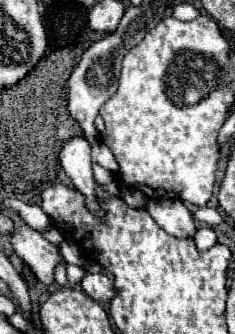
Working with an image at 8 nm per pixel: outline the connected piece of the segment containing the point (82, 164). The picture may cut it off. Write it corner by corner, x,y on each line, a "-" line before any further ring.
73,136
69,138
59,154
59,162
63,166
63,170
69,174
69,178
73,180
75,188
87,198
87,208
91,212
95,212
97,216
101,216
101,208
97,204
97,196
95,196
95,180
93,180
93,172
91,172
91,146
83,136

